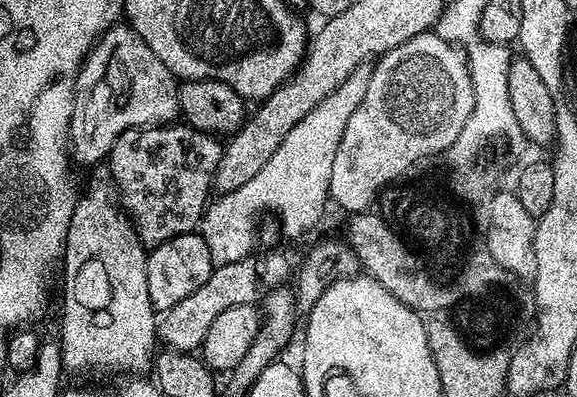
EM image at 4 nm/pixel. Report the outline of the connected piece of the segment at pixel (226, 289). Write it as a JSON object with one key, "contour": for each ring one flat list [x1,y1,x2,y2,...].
{"contour":[[248,259,237,263,225,263,224,265,212,268,211,277,189,299,181,299,177,307,166,310,157,321,157,337,168,349,176,349,182,353,190,353,202,346,205,334,209,327,217,320,217,315,228,307,241,307,250,305,260,296,259,269]]}

